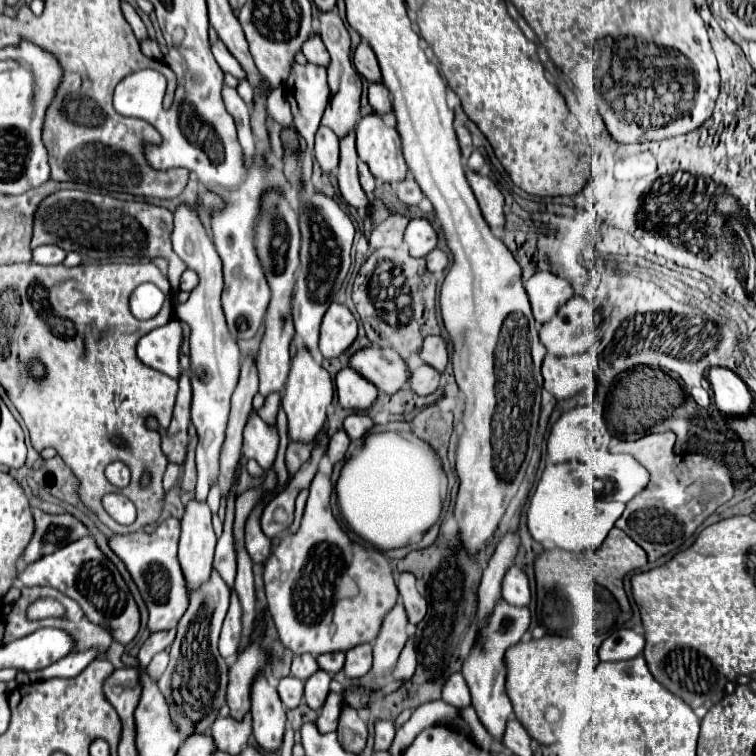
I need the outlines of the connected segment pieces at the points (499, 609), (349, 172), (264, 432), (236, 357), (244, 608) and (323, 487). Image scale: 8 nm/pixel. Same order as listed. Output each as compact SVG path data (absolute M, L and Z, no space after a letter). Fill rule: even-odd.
M501 601L495 607L493 615L489 617L489 623L487 623L487 629L485 629L485 645L483 647L475 645L469 651L469 655L463 663L463 673L465 673L463 677L465 677L465 681L469 685L469 691L471 691L471 705L477 711L479 721L483 723L483 727L489 731L489 735L495 741L501 741L501 735L507 727L509 715L513 715L511 701L505 693L503 653L523 637L523 633L529 627L529 621L531 621L531 615L529 615L527 607L511 607L505 601Z
M351 131L341 139L341 159L337 169L337 183L343 199L355 209L371 209L369 197L363 193L357 175L357 151L355 151L355 133Z
M253 411L243 431L243 455L247 459L255 459L267 471L277 457L277 449L279 449L277 427L269 427Z
M179 205L175 211L175 229L171 235L173 251L187 263L189 269L197 271L199 285L197 291L191 293L185 305L179 305L175 315L191 327L191 385L193 385L193 405L191 405L191 421L199 433L197 445L197 491L195 499L206 501L209 493L209 483L217 479L219 473L219 449L225 439L225 425L229 419L229 403L233 389L239 379L239 365L241 353L227 331L223 309L221 309L221 289L223 289L223 275L221 275L221 259L213 247L211 237L207 235L205 227L197 217L195 207Z
M243 541L237 543L237 577L235 577L235 591L241 603L241 623L243 626L241 641L238 647L240 653L248 644L252 633L253 619L255 619L255 589L253 589L253 573L251 573L251 559L245 551Z
M317 473L309 487L299 531L287 533L265 561L267 605L271 605L281 645L295 655L311 653L317 657L371 643L397 597L389 559L381 551L371 549L369 553L349 539L331 511L331 491L329 477ZM347 577L351 585L345 585Z

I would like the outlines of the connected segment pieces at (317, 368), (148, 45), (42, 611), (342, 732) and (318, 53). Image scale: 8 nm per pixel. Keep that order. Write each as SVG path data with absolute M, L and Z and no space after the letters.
M299 345L295 357L291 359L291 373L285 385L285 393L283 393L283 409L287 413L287 425L289 425L289 439L291 441L309 441L313 439L321 427L325 425L325 411L329 407L333 399L333 383L329 373L321 367L321 363L317 363L317 359L313 357L313 353L309 353L307 347Z
M147 39L147 41L143 41L143 43L141 43L141 51L143 51L147 57L151 57L151 59L163 61L163 53L161 53L161 49L159 49L157 41L153 41L153 39Z
M39 599L29 605L29 619L45 619L45 617L61 617L63 605L55 599Z
M345 707L339 719L339 743L341 747L345 747L345 751L357 751L357 755L361 755L361 751L367 745L367 723L359 717L359 713L351 707Z
M313 33L301 47L301 53L307 57L309 63L315 63L315 65L329 65L329 53L323 45L323 39L319 37L319 33Z

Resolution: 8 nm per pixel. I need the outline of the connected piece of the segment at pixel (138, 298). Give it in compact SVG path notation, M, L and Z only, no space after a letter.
M143 283L141 287L137 287L131 295L131 305L129 309L133 311L133 315L141 321L147 321L154 317L162 308L165 302L165 294L152 283Z

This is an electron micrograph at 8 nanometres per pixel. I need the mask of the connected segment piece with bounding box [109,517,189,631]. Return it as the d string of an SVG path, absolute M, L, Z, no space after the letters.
M165 519L151 535L145 531L137 531L131 535L117 535L109 539L111 549L123 559L127 565L133 581L137 583L147 609L149 609L149 629L151 631L163 631L177 627L179 619L187 611L189 599L185 591L185 579L177 561L177 543L179 543L179 521L177 519Z

